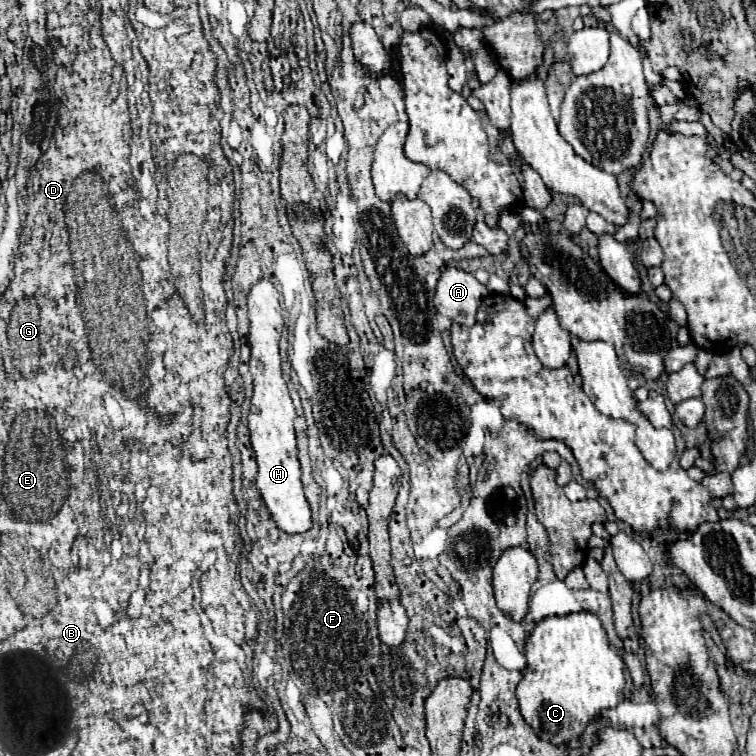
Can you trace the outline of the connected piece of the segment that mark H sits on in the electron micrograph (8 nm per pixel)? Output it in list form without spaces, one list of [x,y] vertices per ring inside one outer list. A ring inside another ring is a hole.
[[[266,278],[258,280],[248,294],[248,318],[250,318],[250,374],[254,378],[252,406],[248,414],[250,442],[258,462],[256,488],[262,494],[266,508],[272,514],[272,520],[280,530],[288,534],[306,532],[312,526],[310,506],[306,502],[302,482],[300,482],[300,464],[296,456],[296,436],[294,436],[294,404],[288,394],[288,386],[282,380],[280,372],[280,354],[278,340],[282,332],[282,308],[278,300],[278,290]]]

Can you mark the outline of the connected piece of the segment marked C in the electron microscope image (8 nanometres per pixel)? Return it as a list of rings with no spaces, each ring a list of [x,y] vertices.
[[[592,612],[540,620],[526,638],[524,654],[528,666],[516,688],[516,698],[524,720],[534,728],[540,740],[558,746],[566,744],[568,738],[580,736],[602,708],[614,708],[624,700],[624,662],[610,650],[606,632]]]

